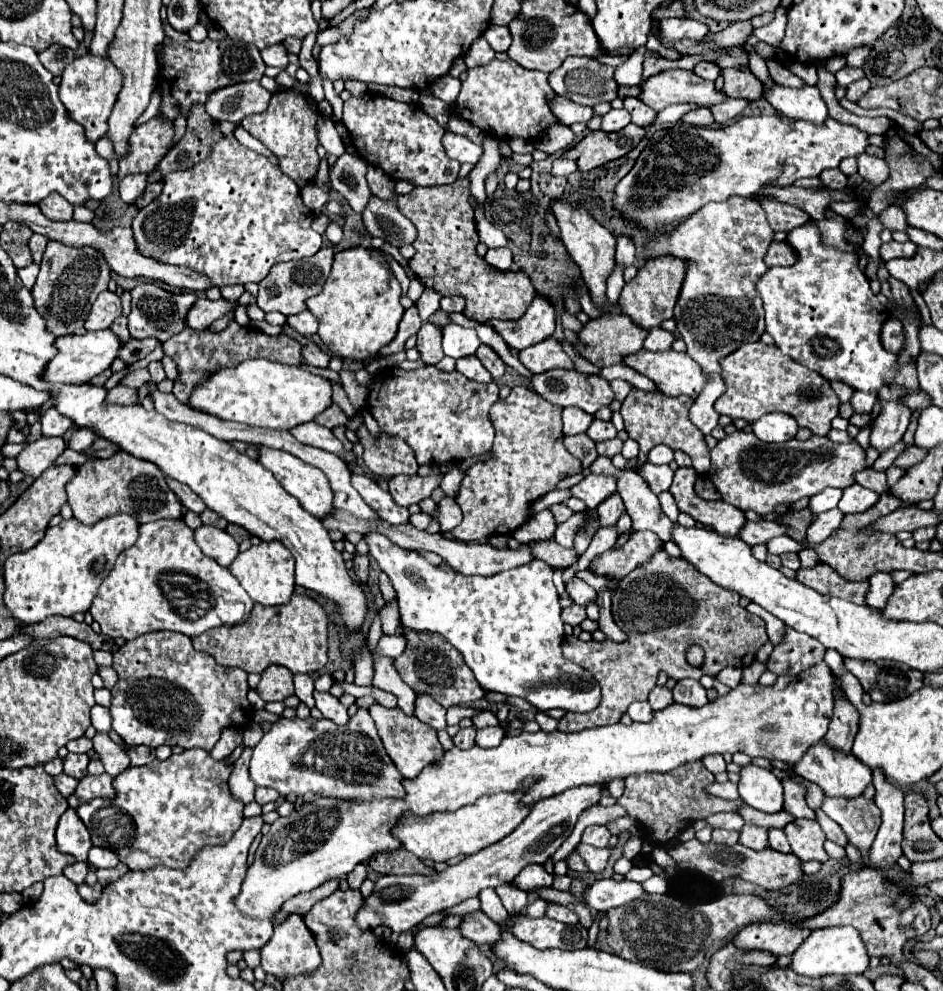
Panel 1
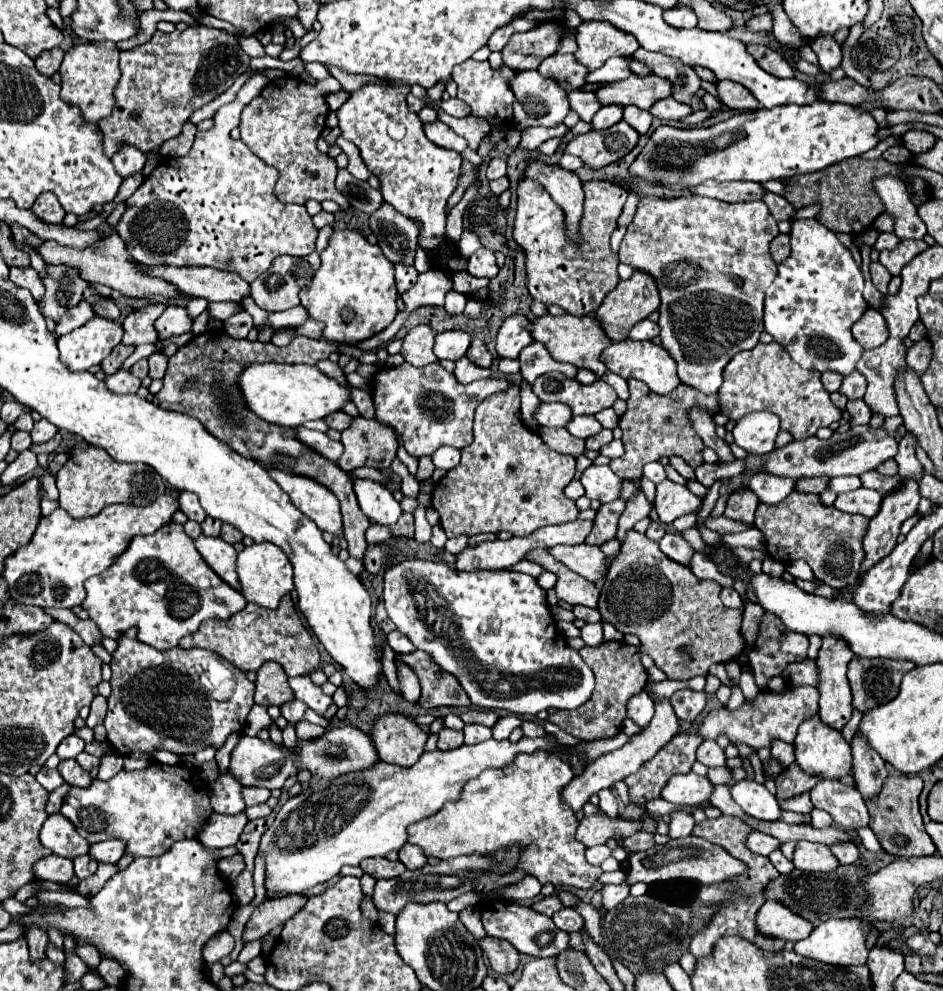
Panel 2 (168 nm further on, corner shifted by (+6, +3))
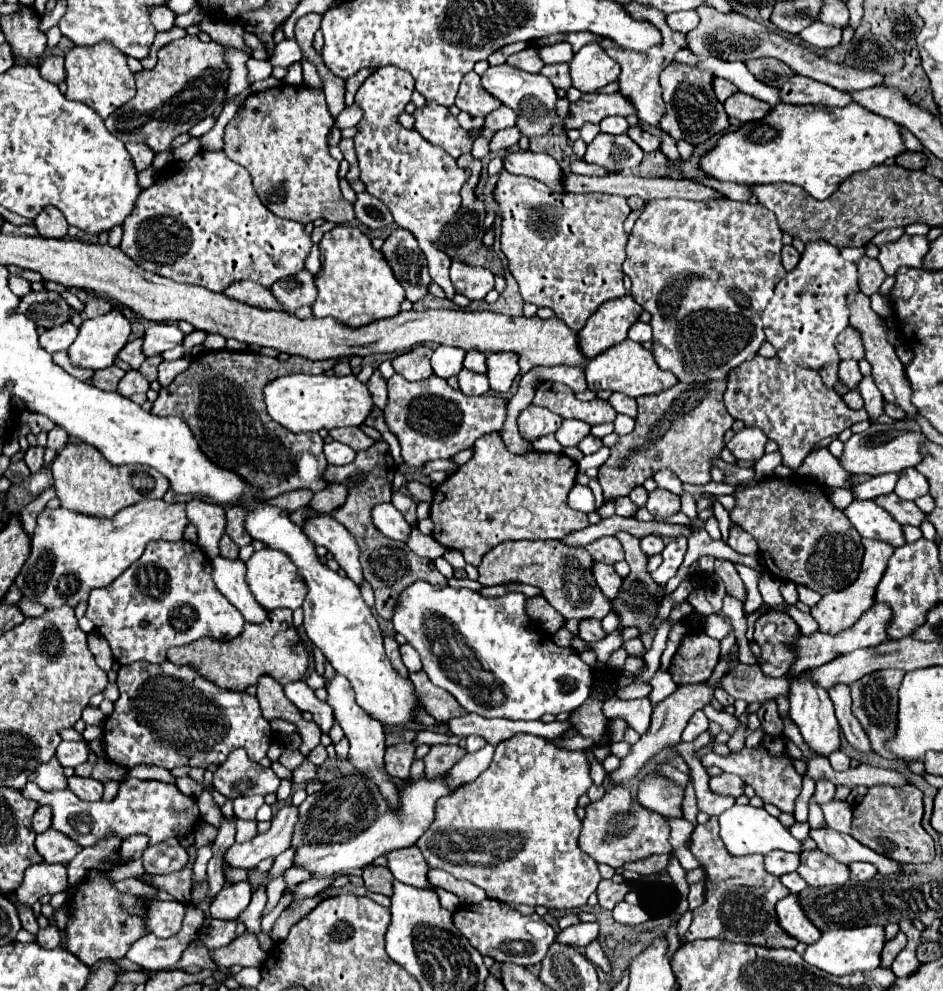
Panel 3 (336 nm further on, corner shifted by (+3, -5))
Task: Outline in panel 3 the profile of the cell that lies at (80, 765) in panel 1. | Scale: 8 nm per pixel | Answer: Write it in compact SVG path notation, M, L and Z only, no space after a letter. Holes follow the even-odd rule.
M70 776L70 778L68 778L68 788L70 788L80 800L100 800L102 794L104 794L102 782L92 780L92 778Z

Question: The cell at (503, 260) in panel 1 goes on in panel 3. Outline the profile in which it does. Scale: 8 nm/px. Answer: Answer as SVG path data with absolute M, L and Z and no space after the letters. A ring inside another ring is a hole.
M452 262L450 278L458 294L464 294L468 300L484 300L484 296L494 288L494 276L486 268L472 268L462 262Z

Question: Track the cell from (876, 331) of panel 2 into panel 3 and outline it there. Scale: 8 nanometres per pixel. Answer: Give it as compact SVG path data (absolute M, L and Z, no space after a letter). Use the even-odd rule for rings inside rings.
M848 326L838 338L836 338L836 350L838 356L842 360L854 358L854 360L862 360L864 358L864 346L862 346L862 338L856 330L852 330L852 326Z

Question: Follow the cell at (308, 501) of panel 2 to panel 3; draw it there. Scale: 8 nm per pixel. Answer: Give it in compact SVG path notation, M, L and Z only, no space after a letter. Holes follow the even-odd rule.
M316 514L314 518L306 520L304 532L316 546L324 546L334 556L338 566L352 582L356 582L358 586L364 582L362 566L358 560L360 548L350 536L350 532L342 528L340 522L336 522L328 514Z

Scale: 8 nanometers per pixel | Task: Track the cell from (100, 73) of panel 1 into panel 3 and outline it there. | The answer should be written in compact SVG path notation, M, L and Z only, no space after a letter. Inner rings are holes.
M104 40L94 46L74 46L70 52L66 52L64 64L68 86L66 98L84 102L86 106L94 108L100 114L100 118L108 118L116 108L120 108L136 94L134 74L126 64L126 56L112 42Z

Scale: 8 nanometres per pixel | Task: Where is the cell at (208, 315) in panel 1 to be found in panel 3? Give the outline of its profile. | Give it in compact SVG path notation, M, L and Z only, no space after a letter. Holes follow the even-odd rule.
M150 324L144 334L142 352L144 356L154 356L174 346L180 346L182 340L184 340L184 332L180 332L176 324Z

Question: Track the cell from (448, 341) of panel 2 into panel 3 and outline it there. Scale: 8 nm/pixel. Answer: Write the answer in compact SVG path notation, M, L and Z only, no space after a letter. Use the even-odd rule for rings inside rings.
M438 346L432 354L432 370L436 376L448 380L450 376L458 376L462 370L464 362L464 350L460 348L448 348L448 346Z

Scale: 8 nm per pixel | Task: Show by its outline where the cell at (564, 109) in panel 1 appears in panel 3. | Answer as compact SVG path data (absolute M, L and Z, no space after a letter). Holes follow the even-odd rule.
M498 64L498 66L490 66L484 74L482 74L482 86L496 96L504 106L512 108L518 114L518 128L522 132L522 136L542 136L550 130L552 120L556 118L554 112L554 104L558 100L556 90L552 86L552 82L548 78L544 78L542 74L528 74L524 70L516 70L510 64Z

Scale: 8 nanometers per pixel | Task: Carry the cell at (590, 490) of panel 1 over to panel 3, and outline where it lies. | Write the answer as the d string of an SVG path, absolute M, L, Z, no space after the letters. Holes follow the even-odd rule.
M622 496L622 498L616 498L616 514L618 516L624 516L624 518L630 518L636 514L636 504L632 504L632 500L628 500L628 496Z

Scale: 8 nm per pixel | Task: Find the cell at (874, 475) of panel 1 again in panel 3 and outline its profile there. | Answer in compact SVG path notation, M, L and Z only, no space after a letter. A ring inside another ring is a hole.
M886 494L886 496L878 496L876 498L876 504L880 504L884 510L888 510L892 514L894 520L898 520L902 526L910 524L910 526L920 526L922 520L926 518L926 514L914 504L914 502L908 502L908 500L900 500L892 494Z

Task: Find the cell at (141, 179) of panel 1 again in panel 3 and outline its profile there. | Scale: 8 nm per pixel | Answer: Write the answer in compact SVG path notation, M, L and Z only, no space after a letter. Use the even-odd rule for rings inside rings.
M126 144L126 150L130 152L130 156L132 156L132 160L134 160L134 166L136 166L136 170L140 172L140 170L144 170L144 168L148 168L150 164L152 164L152 158L154 158L154 152L152 152L152 148L148 148L146 144Z

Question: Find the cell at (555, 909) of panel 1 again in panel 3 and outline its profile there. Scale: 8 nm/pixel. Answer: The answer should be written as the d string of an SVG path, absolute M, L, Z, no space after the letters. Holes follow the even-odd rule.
M580 922L576 926L562 930L558 936L558 942L578 946L578 948L586 948L596 938L598 938L598 922Z

